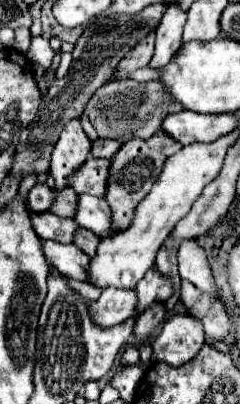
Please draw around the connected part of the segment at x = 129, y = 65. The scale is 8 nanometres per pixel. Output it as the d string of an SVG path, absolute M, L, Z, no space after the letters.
M150 31L148 37L120 61L116 81L126 79L128 73L132 73L132 71L136 71L140 67L146 67L150 63L150 59L152 59L152 53L154 53L154 31Z

